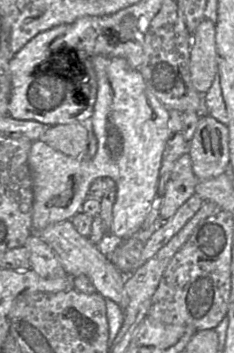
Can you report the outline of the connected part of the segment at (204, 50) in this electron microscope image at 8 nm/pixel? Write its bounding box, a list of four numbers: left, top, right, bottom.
[190,19,218,94]

